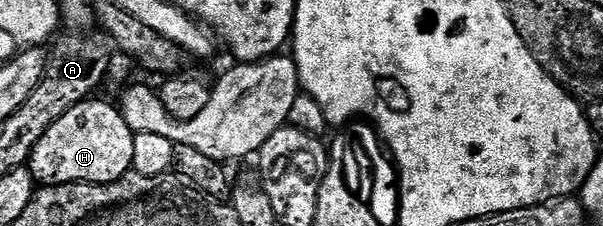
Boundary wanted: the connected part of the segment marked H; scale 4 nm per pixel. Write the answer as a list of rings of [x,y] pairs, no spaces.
[[[89,98],[66,110],[32,148],[26,167],[35,183],[50,184],[109,184],[132,171],[136,133],[126,126],[126,118],[115,103]]]

